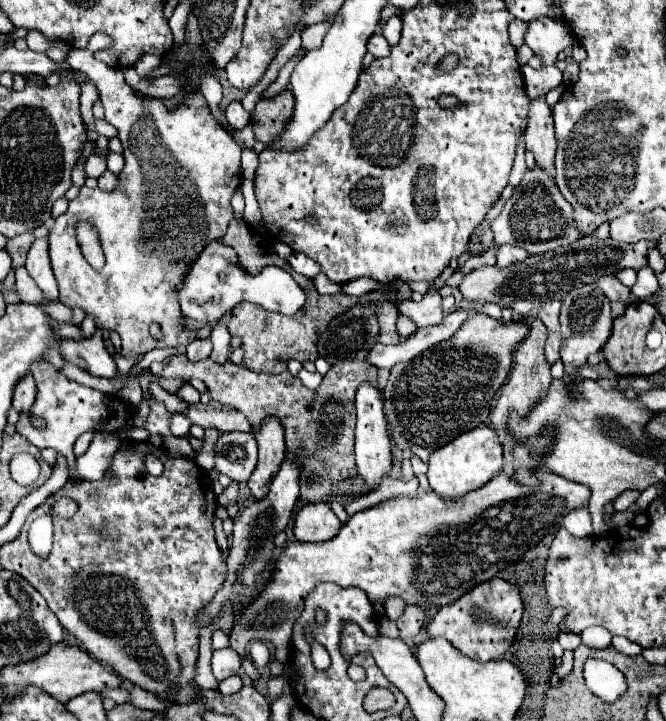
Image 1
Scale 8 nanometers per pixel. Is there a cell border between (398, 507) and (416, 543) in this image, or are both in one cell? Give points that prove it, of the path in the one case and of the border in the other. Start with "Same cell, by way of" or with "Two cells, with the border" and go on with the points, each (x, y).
Same cell, by way of (405, 526)

